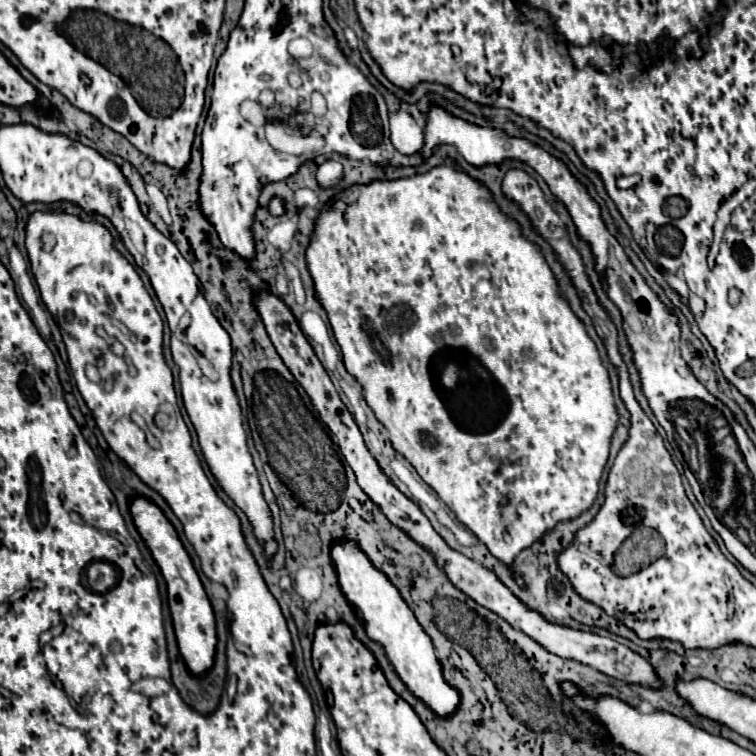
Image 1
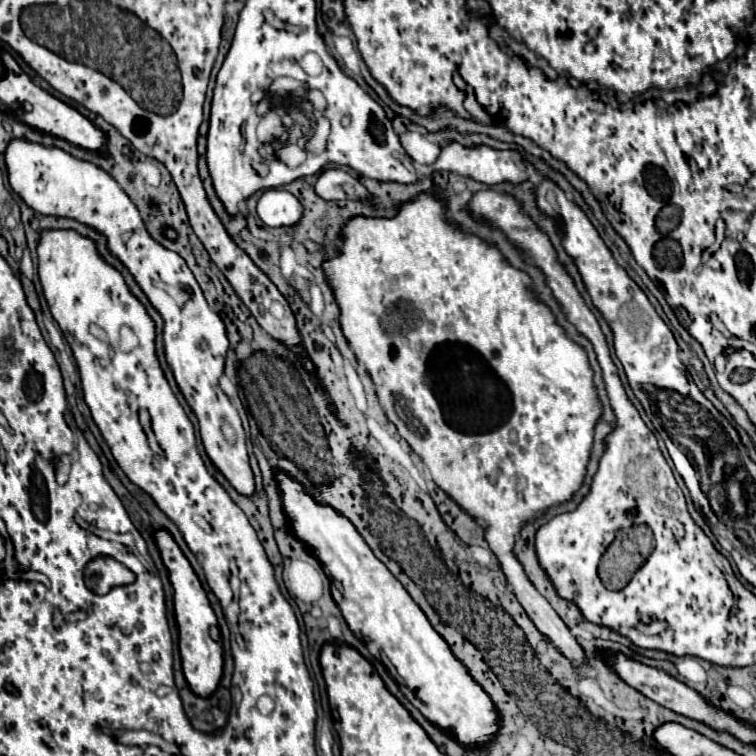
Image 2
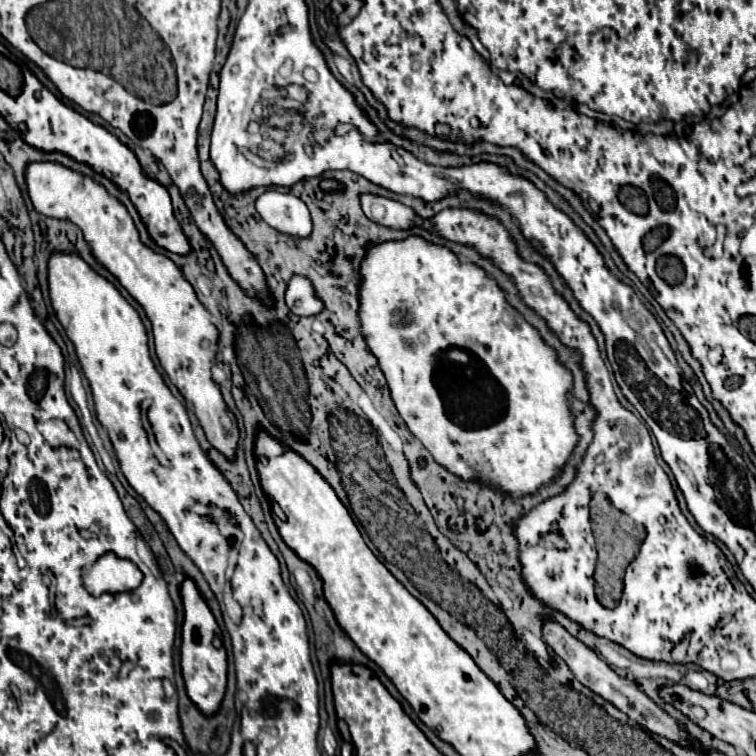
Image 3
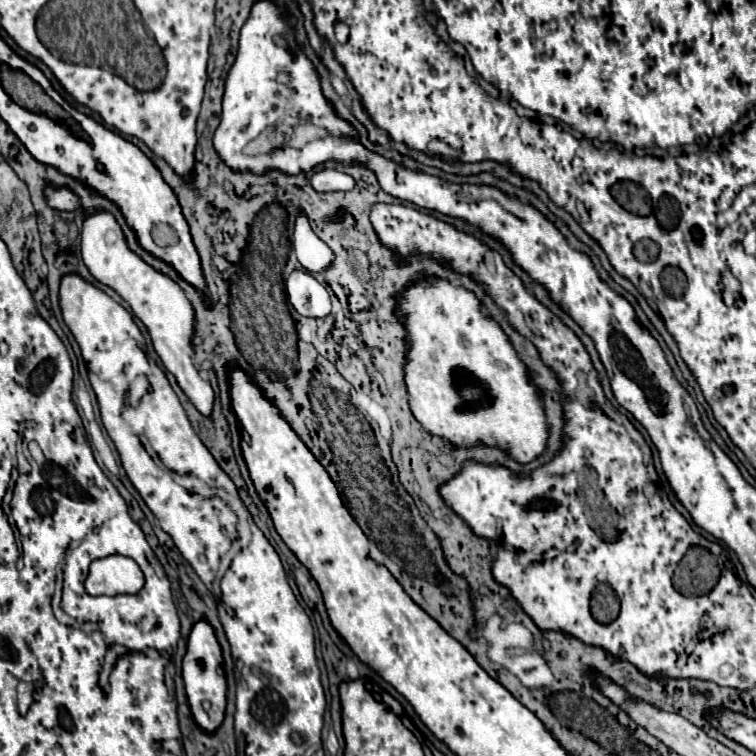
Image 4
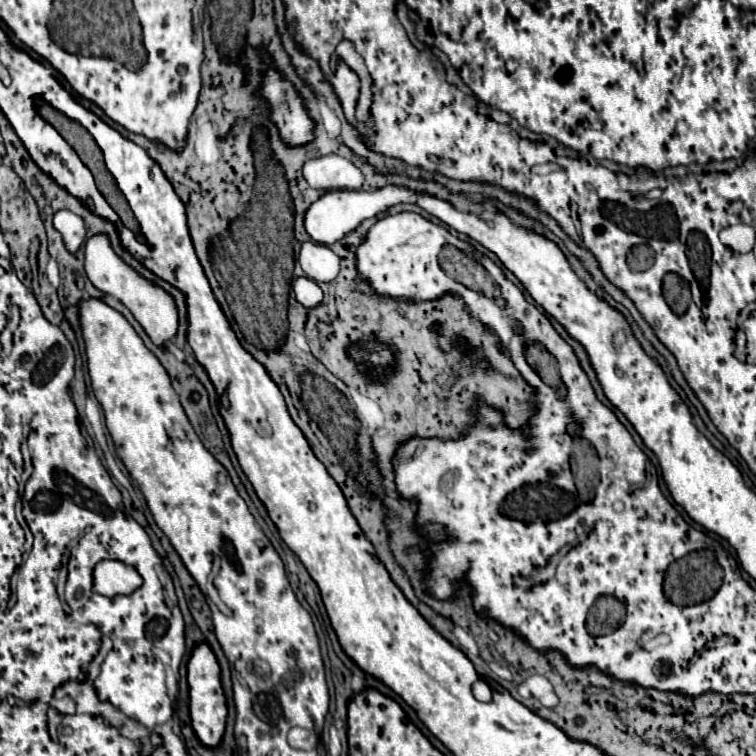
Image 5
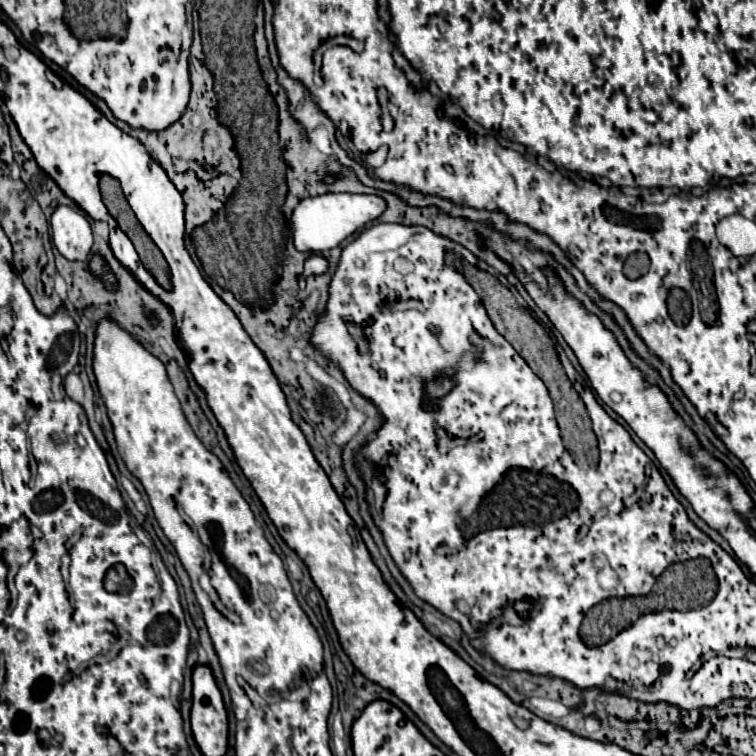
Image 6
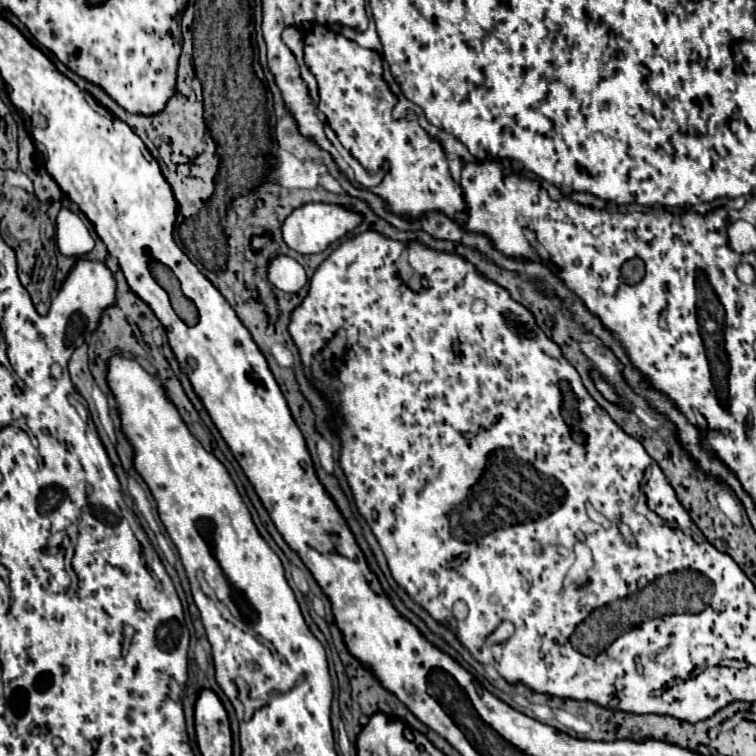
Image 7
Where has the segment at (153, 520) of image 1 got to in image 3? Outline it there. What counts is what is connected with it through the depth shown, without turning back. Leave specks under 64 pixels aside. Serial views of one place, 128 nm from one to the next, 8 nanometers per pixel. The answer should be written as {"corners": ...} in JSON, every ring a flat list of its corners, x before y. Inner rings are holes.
{"corners":[[188,578,182,582,182,600,184,600,184,624,182,624,180,666,186,682,186,692,202,714,214,716,220,710,226,690,226,650,214,646,214,638,220,636,220,628,208,604,202,600,196,584]]}

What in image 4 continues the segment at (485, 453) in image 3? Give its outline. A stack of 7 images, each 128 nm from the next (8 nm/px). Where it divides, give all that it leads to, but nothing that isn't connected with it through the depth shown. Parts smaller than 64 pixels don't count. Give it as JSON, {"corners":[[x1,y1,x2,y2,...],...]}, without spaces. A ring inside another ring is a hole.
{"corners":[[426,278,422,284,408,288,398,298,398,316,408,330,410,342,406,364,410,408,416,420,428,432,460,446,474,446,476,442,500,446,518,462,530,462,544,452,548,428,542,402,538,398,538,388,528,384,526,368,518,360,516,350,500,326,482,314,482,308,472,292,446,280]]}

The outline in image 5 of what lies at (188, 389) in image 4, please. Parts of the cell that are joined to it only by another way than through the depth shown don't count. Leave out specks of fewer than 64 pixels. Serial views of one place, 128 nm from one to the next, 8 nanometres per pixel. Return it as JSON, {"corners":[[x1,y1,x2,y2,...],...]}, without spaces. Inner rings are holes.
{"corners":[[92,236,86,242,86,260,84,260,84,268,86,274,90,278,90,282,104,294,112,294,114,298,118,298,132,314,134,318,140,322,140,326,144,328,144,332,150,336,150,340,158,346,166,344,168,340,172,340,176,336,178,330,178,310,174,306,172,296,168,296,162,288,148,284,138,272,134,272,130,266,126,266,110,248,110,240,106,236]]}

